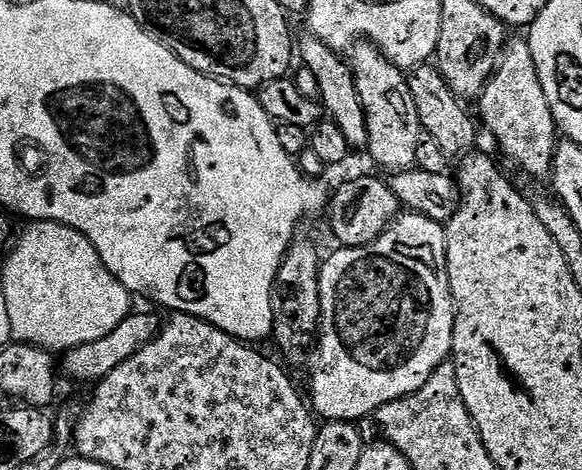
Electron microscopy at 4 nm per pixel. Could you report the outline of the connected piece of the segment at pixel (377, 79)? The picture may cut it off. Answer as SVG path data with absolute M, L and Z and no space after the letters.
M371 42L357 43L351 49L350 63L358 86L358 98L362 98L362 110L366 110L367 155L372 155L388 174L415 168L422 129L405 69L390 62L390 58L383 56Z

